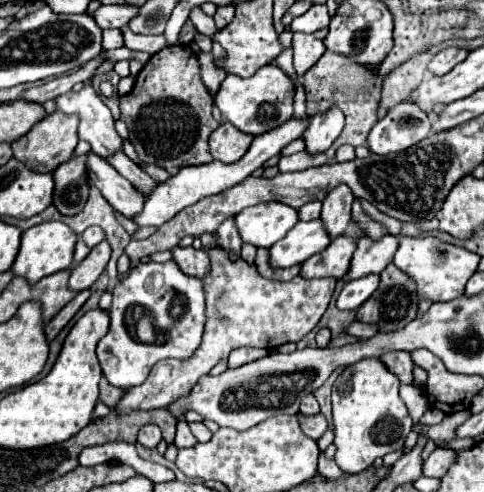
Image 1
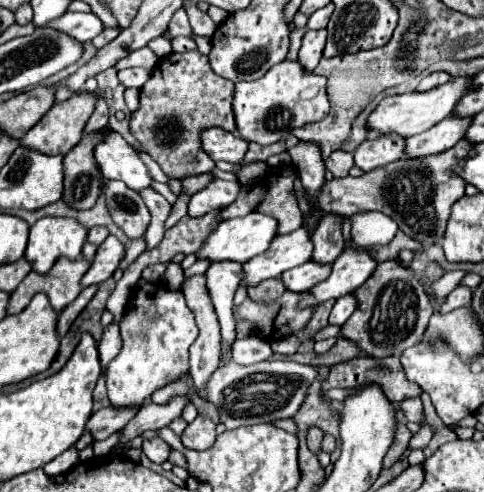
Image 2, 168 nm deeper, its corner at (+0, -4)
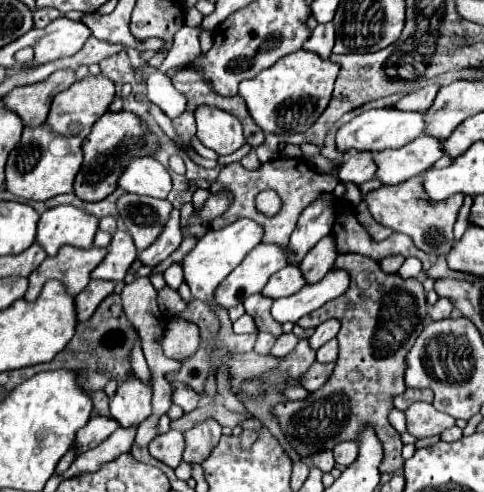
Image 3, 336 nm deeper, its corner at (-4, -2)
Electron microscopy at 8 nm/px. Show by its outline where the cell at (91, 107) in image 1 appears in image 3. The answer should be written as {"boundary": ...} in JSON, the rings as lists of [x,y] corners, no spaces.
{"boundary":[[[133,158],[119,178],[119,186],[131,194],[167,198],[171,190],[171,176],[169,170],[155,158]]]}

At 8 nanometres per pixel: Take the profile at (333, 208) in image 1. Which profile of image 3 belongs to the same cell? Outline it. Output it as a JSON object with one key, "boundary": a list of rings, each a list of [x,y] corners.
{"boundary":[[[329,234],[329,236],[325,236],[321,242],[317,242],[317,244],[307,252],[307,256],[303,258],[303,262],[299,264],[301,274],[305,274],[305,282],[307,282],[307,284],[319,282],[319,280],[329,272],[329,268],[333,266],[335,258],[337,258],[337,252],[335,252],[333,238],[331,238],[331,234]]]}

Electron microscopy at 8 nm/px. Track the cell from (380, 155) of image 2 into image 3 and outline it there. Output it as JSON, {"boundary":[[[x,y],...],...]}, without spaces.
{"boundary":[[[349,152],[343,162],[339,164],[337,178],[347,184],[363,184],[375,176],[377,166],[373,164],[373,154],[371,152]]]}

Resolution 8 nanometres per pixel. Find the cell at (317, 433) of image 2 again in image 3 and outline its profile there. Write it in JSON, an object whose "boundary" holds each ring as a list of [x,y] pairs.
{"boundary":[[[319,452],[311,458],[311,464],[323,472],[331,472],[333,466],[335,466],[335,460],[333,460],[333,452]]]}

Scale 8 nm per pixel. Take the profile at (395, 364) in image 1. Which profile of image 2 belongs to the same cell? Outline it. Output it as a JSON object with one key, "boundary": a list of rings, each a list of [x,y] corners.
{"boundary":[[[361,356],[349,362],[335,364],[331,366],[331,374],[323,382],[323,388],[357,388],[369,382],[381,384],[393,404],[399,404],[401,400],[411,396],[421,396],[421,388],[407,380],[397,356],[387,356],[381,360]]]}

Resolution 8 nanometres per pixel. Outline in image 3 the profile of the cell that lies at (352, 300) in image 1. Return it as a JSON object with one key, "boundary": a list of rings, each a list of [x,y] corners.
{"boundary":[[[327,320],[327,322],[323,322],[321,326],[317,326],[315,328],[315,332],[311,334],[311,338],[309,338],[309,346],[313,348],[313,350],[317,350],[319,346],[323,346],[325,342],[329,342],[329,340],[333,340],[335,336],[337,336],[337,332],[339,332],[339,320]]]}

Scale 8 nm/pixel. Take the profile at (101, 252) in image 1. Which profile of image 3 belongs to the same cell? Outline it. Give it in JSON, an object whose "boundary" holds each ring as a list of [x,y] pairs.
{"boundary":[[[115,232],[113,240],[107,248],[105,260],[91,272],[91,278],[101,278],[101,280],[113,280],[119,282],[125,278],[127,270],[137,258],[137,248],[133,244],[133,238],[129,232]]]}

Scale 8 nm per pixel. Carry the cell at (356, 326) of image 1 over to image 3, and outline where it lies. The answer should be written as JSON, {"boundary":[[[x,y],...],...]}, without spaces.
{"boundary":[[[281,334],[281,336],[277,338],[277,342],[271,346],[269,356],[277,356],[277,358],[285,356],[285,354],[289,354],[289,352],[295,348],[297,342],[299,342],[299,340],[297,340],[295,334]]]}

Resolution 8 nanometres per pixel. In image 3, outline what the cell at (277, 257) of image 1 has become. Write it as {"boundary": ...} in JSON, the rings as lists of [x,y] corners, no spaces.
{"boundary":[[[261,244],[245,256],[245,262],[241,262],[221,286],[217,286],[213,300],[217,300],[217,306],[229,310],[241,304],[243,298],[261,292],[269,276],[281,270],[281,266],[287,266],[287,248]]]}

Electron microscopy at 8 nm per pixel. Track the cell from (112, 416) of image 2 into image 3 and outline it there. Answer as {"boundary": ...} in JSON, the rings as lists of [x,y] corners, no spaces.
{"boundary":[[[91,416],[89,422],[77,430],[77,440],[73,442],[73,448],[79,454],[83,454],[89,448],[95,448],[97,444],[101,444],[105,438],[109,438],[115,430],[119,428],[119,424],[113,418],[105,418],[105,416]]]}

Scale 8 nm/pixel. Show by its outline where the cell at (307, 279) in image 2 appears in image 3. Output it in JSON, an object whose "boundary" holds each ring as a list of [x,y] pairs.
{"boundary":[[[285,266],[269,278],[269,282],[261,290],[261,294],[271,300],[277,300],[277,298],[285,298],[285,296],[295,294],[303,286],[305,286],[305,280],[301,276],[299,266]]]}

